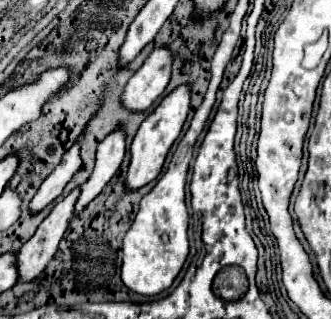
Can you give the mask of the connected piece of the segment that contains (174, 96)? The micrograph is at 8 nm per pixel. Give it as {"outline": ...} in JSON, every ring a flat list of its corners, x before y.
{"outline":[[180,85,176,91,166,95,160,101,160,105,142,121,142,125,132,141,132,147,130,147,130,165,128,165,128,173,126,173,126,189,128,191,140,189,160,175,164,159,166,159,172,143,180,135,188,111,190,111,190,87]]}

